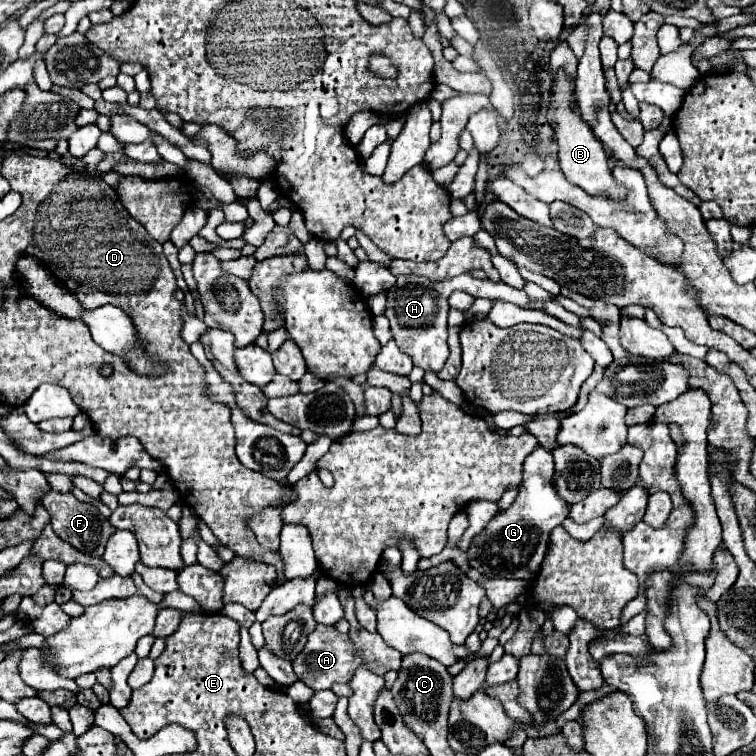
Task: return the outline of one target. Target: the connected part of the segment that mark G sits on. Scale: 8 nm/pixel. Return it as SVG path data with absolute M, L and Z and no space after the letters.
M537 447L527 455L523 463L523 487L513 505L495 515L495 521L471 541L467 559L473 569L485 577L507 577L507 579L535 579L541 561L547 553L549 533L563 523L569 515L569 505L559 497L553 485L553 455L551 451Z

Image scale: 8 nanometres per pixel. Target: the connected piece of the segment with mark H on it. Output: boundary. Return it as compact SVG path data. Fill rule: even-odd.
M467 273L453 277L449 281L441 281L441 283L431 283L425 277L399 277L395 291L387 293L387 319L391 321L391 331L393 331L393 339L399 345L399 349L403 353L407 353L413 363L417 367L421 367L423 371L433 371L439 373L449 357L449 349L447 349L447 297L459 289L459 287L477 287L477 297L483 299L503 299L509 303L515 303L519 307L527 307L531 301L525 295L523 289L513 289L507 287L505 283L493 283L489 279L473 279Z

